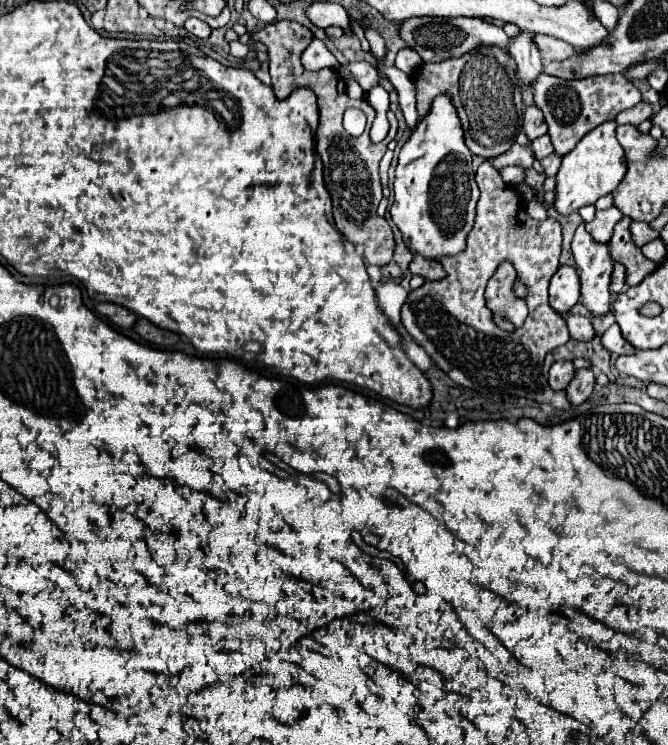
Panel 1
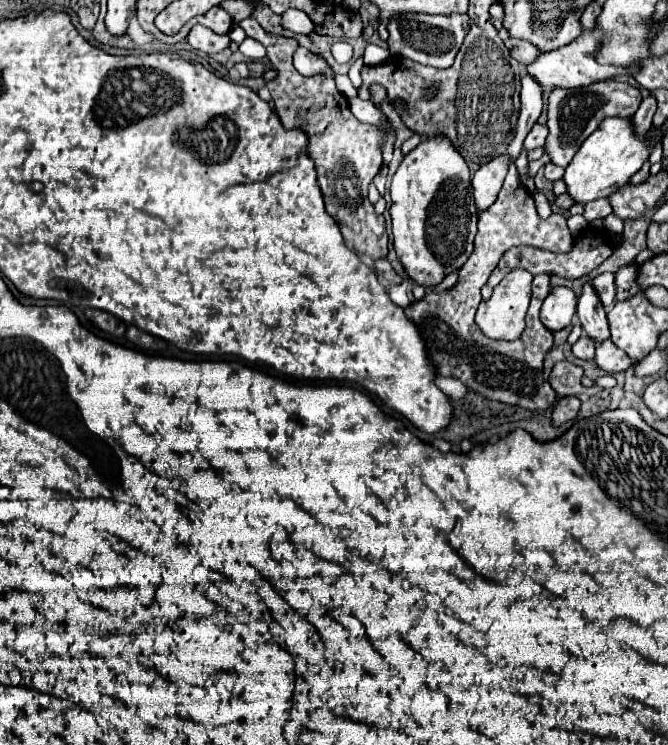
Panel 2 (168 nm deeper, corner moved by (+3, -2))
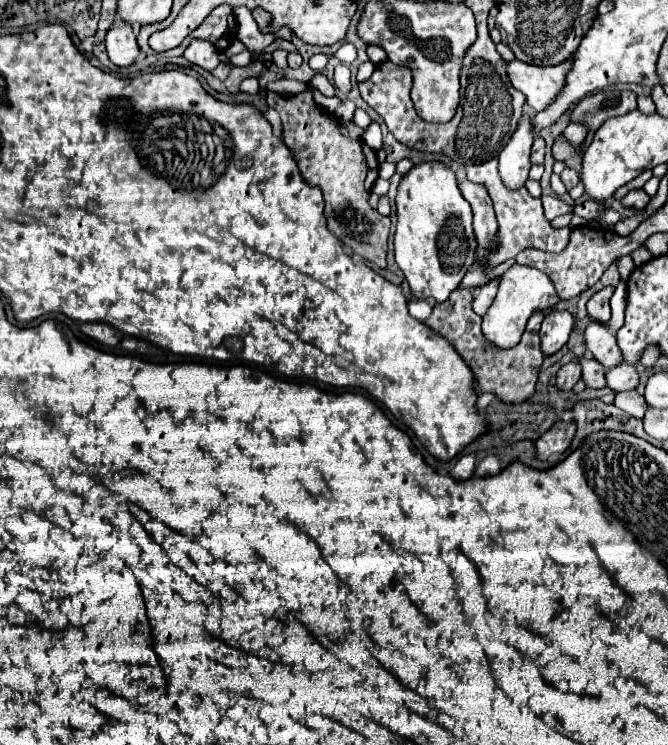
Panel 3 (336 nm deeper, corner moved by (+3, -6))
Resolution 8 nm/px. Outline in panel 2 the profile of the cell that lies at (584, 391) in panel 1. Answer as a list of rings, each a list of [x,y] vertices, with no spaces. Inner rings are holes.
[[[576,396],[560,398],[558,404],[552,410],[552,426],[558,428],[558,426],[574,420],[576,414],[578,414],[578,410],[580,410],[580,400],[576,400]]]

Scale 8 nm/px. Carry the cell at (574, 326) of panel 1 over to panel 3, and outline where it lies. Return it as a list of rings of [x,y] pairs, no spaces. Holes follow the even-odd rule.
[[[580,356],[580,366],[582,366],[582,380],[586,382],[586,386],[590,386],[590,388],[604,388],[606,386],[604,366],[596,358]]]

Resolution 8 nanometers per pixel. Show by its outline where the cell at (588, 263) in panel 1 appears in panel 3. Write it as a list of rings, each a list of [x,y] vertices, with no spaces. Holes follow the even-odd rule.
[[[590,320],[584,330],[584,340],[586,348],[604,368],[612,368],[622,362],[622,352],[616,344],[616,336],[604,324],[596,324],[596,320]]]

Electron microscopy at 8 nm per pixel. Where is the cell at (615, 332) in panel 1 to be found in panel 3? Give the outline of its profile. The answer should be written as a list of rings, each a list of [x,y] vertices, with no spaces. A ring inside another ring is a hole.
[[[618,364],[616,368],[606,368],[606,384],[614,392],[634,390],[638,386],[638,372],[630,364]]]

